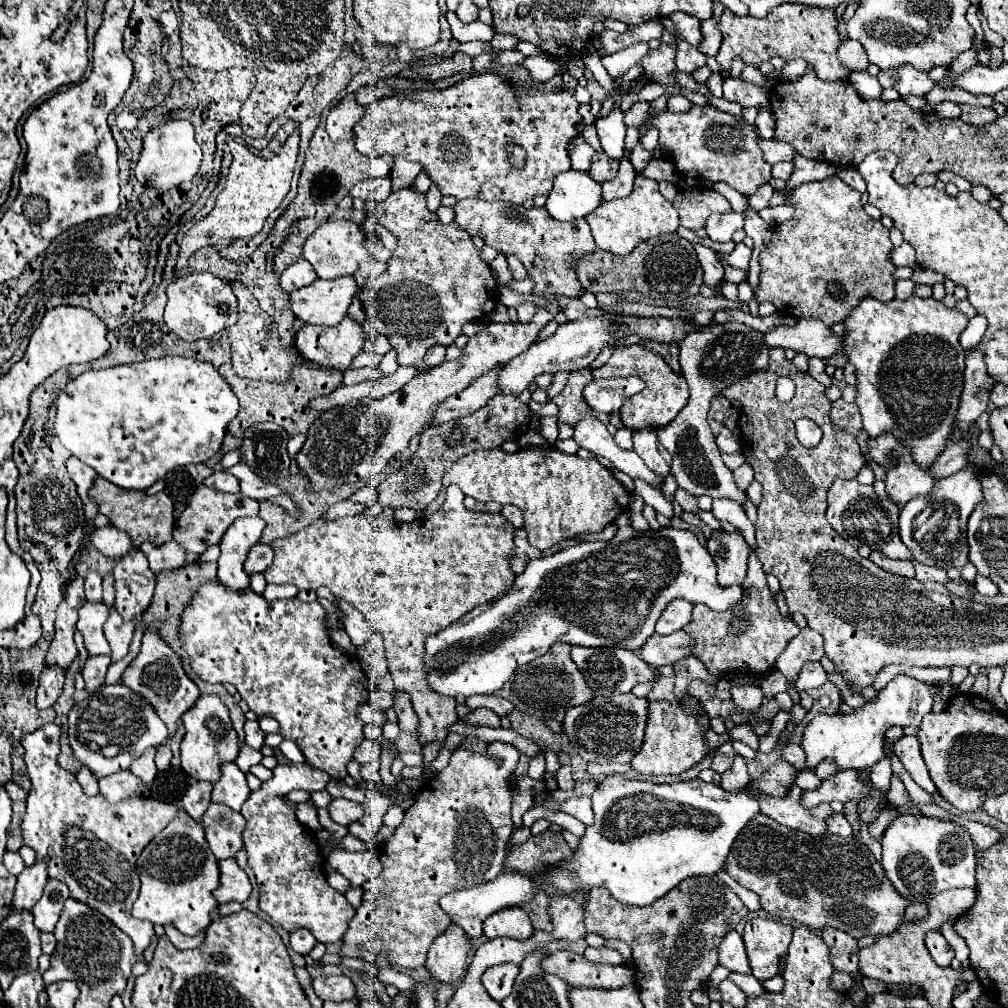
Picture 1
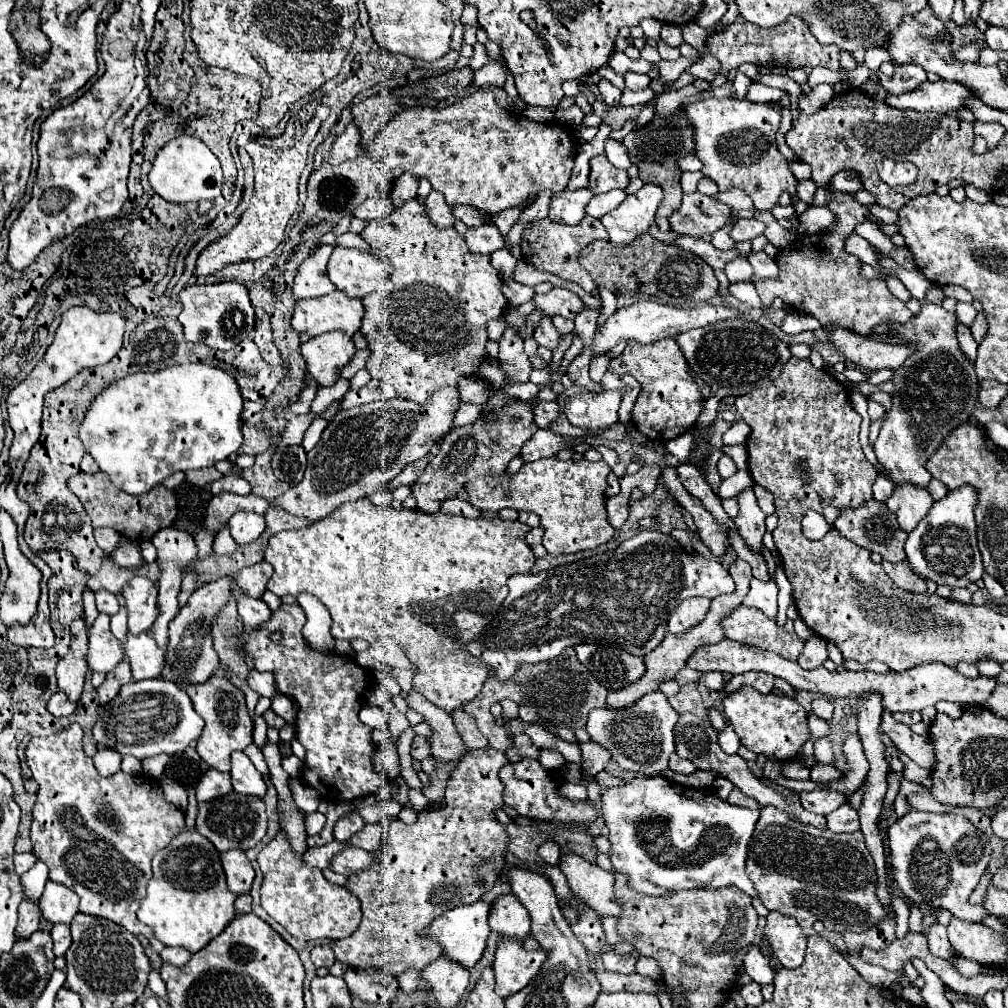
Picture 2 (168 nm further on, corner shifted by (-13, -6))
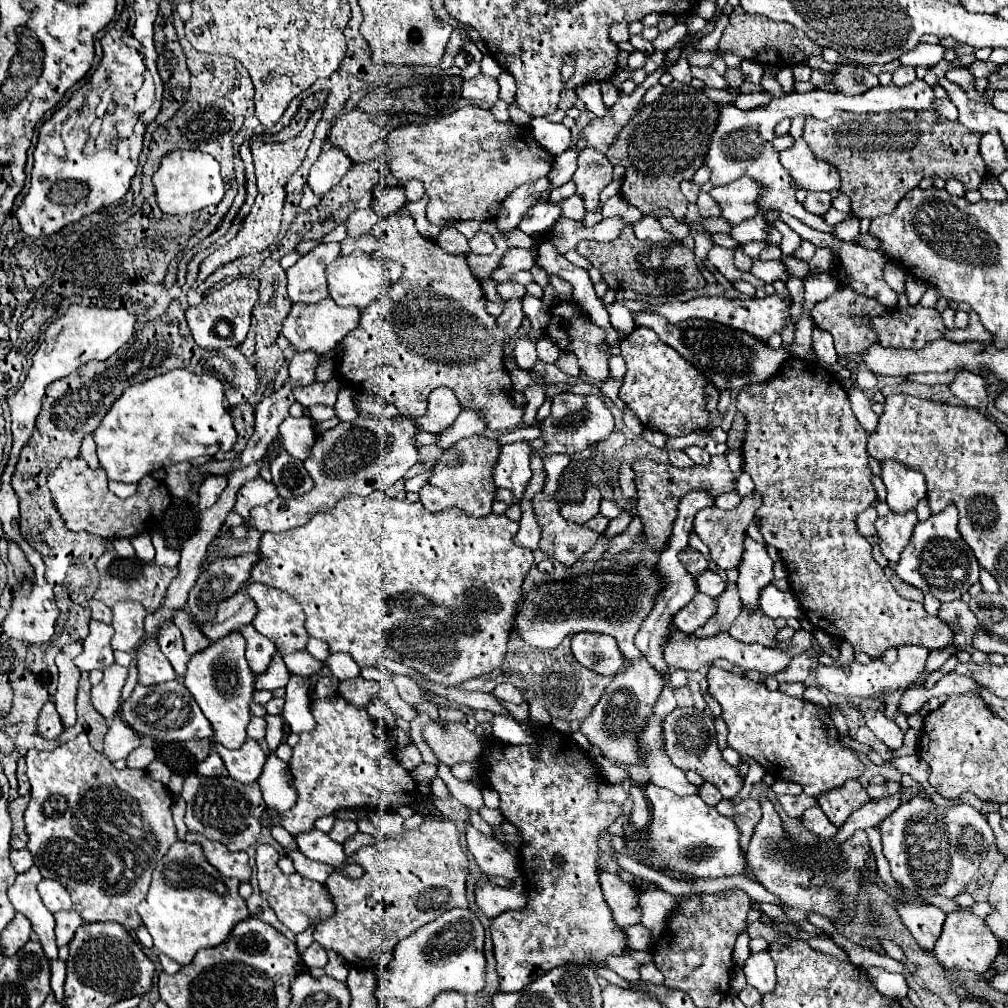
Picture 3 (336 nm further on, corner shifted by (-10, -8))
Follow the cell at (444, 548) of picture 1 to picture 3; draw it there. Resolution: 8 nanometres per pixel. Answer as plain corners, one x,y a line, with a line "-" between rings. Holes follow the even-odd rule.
375,491
367,497
347,495
345,499
341,499
335,505
335,509
331,513
315,515
309,523
305,523
301,527
287,529
281,533
263,533
261,543
259,543
259,561
251,571
251,579
259,581
267,587
281,589
289,597
293,597
301,605
305,617
307,617
307,621
305,621
307,633
325,641
329,645
331,653
349,653
357,661
359,667
375,665
375,661
381,657
395,659
395,661
423,673
423,677
427,681
433,681
433,683
439,683
445,687
457,687
463,681
491,673
493,669
497,669
501,665
503,657
505,657
515,603
519,601
523,579
527,577
529,567
533,565
533,551
517,547
513,543
513,537
517,535
517,531
519,531
519,523
509,521
505,515
491,513
487,517
475,519
457,507
449,507
439,513
429,513
419,501
409,503
407,499
403,499
403,501
391,499
381,491

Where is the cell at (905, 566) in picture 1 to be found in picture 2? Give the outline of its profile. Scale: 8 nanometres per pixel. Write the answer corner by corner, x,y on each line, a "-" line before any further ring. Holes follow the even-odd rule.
882,561
882,567
900,589
910,591
910,593
926,593
926,581
922,577
914,575
906,563
894,565
894,563
888,563
888,561

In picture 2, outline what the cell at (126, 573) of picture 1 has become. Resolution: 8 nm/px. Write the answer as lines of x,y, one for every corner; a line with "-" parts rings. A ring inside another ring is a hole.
132,577
122,587
122,595
126,599
126,611
128,611
128,633
138,635
150,631
158,615
156,607
158,587
146,577

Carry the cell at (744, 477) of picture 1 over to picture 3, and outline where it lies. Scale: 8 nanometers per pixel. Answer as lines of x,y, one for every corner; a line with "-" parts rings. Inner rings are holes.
747,495
741,499
741,503
731,509
731,511
723,511
719,507
707,507
707,509
701,509
697,515
695,515
695,521
693,521
693,529
695,533
699,535
699,539
709,547
711,551
711,559
719,565
719,569
727,571
727,569
733,569
739,565
739,559
741,559
741,553
743,553
743,539
745,539
745,531
747,531
747,525
751,523
751,519
755,517
755,511
763,505
763,499
761,495

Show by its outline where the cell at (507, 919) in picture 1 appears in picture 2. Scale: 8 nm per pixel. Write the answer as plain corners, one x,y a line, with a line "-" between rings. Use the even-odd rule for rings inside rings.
498,895
490,907
490,929
510,937
526,937
530,933
530,915
516,895

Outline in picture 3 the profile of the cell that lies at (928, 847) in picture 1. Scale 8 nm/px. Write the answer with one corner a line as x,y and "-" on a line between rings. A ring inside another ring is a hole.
913,797
907,803
899,805
897,811
893,811
889,817
881,823
881,839
883,839
883,853
891,865
891,873
897,883
901,883
905,889
917,891
921,897
929,895
943,895
947,899
955,899
965,891
969,881
979,871
981,861
987,857
989,847
995,841
995,835
979,811
975,811
971,805
957,805
957,807
935,807
929,799

